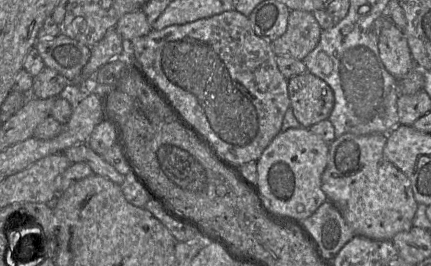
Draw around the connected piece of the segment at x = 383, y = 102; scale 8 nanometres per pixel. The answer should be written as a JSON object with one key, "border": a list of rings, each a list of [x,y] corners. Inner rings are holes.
{"border":[[[376,17],[364,30],[355,23],[352,32],[345,36],[342,35],[342,27],[338,24],[322,30],[316,48],[302,60],[307,72],[324,80],[334,92],[335,103],[328,119],[334,126],[336,138],[346,133],[359,136],[375,133],[388,134],[397,125],[401,125],[397,112],[398,80],[386,70],[380,59],[379,36],[374,31],[374,21],[377,18],[379,17]]]}

